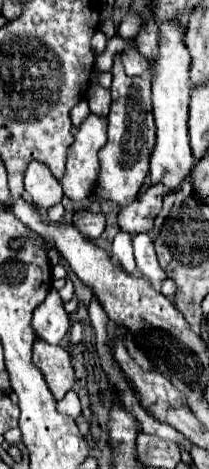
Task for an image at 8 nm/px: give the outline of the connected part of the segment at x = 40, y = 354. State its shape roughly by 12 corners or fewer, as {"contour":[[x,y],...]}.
{"contour":[[33,343],[33,365],[57,401],[75,383],[61,345]]}

